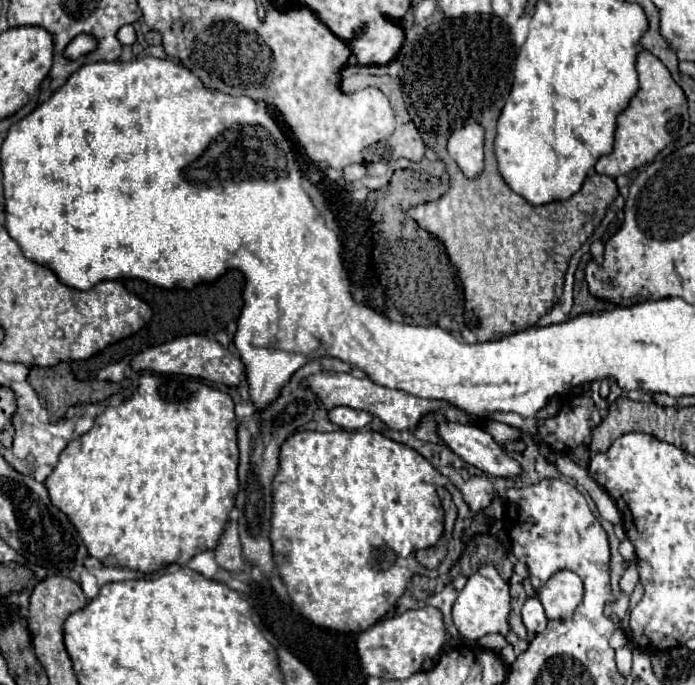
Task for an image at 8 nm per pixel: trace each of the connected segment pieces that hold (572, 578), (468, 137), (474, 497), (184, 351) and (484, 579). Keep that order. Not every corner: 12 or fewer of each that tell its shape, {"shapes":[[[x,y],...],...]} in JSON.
{"shapes":[[[559,571],[537,591],[547,619],[567,619],[583,599],[577,573]],[[483,127],[455,129],[447,151],[463,175],[483,171]],[[487,477],[463,483],[463,499],[473,513],[489,507],[495,497]],[[205,335],[149,347],[131,369],[239,385],[241,359]],[[493,565],[473,573],[453,605],[459,633],[509,631],[509,585]]]}

